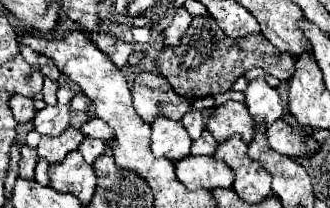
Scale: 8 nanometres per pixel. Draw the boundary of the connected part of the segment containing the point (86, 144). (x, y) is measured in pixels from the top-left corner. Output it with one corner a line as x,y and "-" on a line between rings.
86,138
86,140
82,142
82,146
78,148
78,152
84,156
84,160
86,160
88,164
92,164
98,156
102,156
102,154
106,152
106,144
100,142
100,140
90,140
90,138

